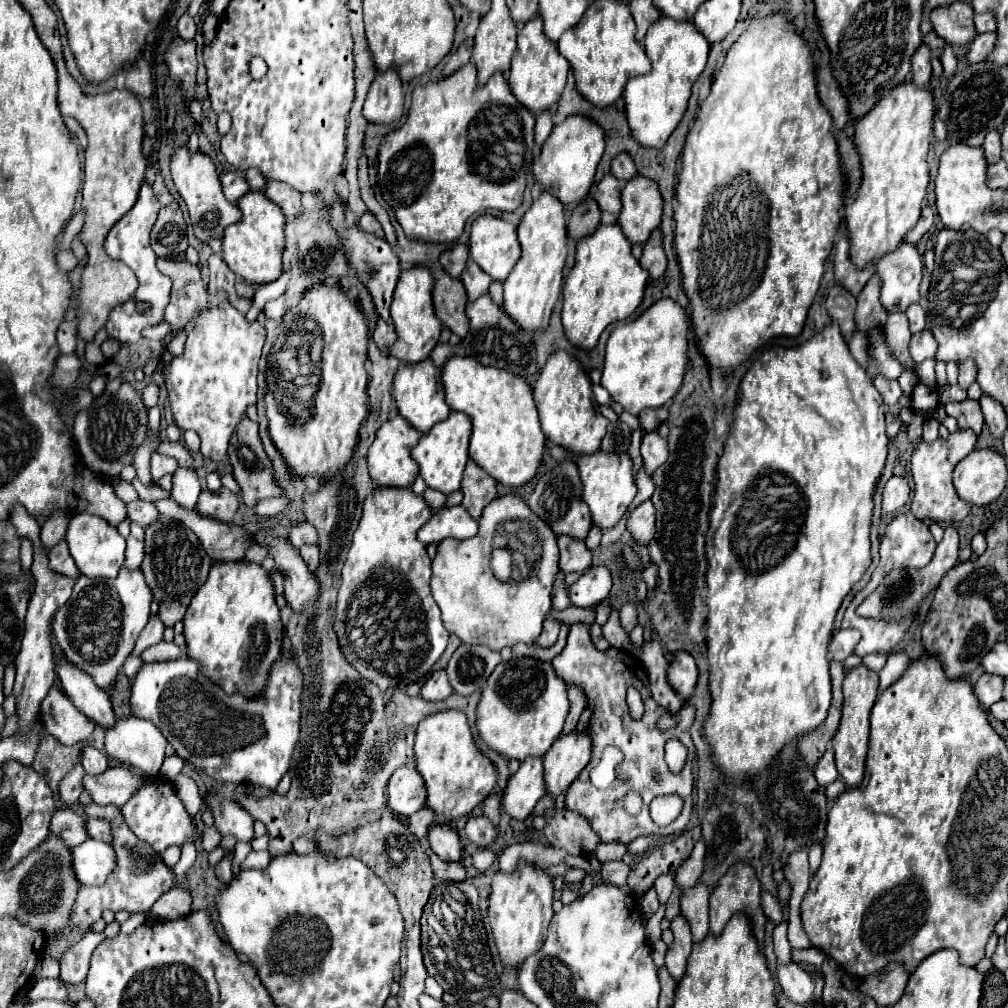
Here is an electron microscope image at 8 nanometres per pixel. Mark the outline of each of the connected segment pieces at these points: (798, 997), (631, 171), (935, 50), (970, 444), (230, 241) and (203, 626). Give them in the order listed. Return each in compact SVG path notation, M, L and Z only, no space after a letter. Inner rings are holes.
M798 965L778 967L778 981L790 1003L808 1005L808 1001L812 1001L814 983L812 983L810 975L804 969L800 969Z
M620 153L612 159L612 175L620 181L630 181L636 175L636 167L632 163L632 157L628 157L626 153Z
M930 31L928 35L924 35L924 37L922 37L922 41L930 45L930 51L932 51L932 55L934 55L934 57L940 57L940 55L942 55L942 51L944 51L944 47L946 47L946 41L944 41L944 39L940 39L934 31Z
M972 429L952 433L946 441L936 439L934 443L920 443L920 447L914 451L910 459L910 473L914 479L914 497L910 511L922 519L922 521L962 521L970 513L970 503L964 503L956 495L956 489L952 485L952 471L954 467L970 455L970 451L976 447L976 433Z
M250 191L240 201L242 221L230 225L222 239L222 257L226 265L252 285L266 285L282 275L282 253L284 253L284 215L276 203L266 199L262 191Z
M252 561L214 563L206 583L192 597L184 617L188 657L202 665L202 673L228 693L240 691L254 697L266 685L268 671L282 647L284 625L274 601L268 571Z

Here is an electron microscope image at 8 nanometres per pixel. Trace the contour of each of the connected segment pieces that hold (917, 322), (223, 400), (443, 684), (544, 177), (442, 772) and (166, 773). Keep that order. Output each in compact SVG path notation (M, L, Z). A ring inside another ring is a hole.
M912 303L912 307L908 307L906 317L910 321L910 331L912 333L920 333L926 327L926 311L922 309L920 303Z
M218 291L216 299L218 305L210 303L208 311L198 311L194 315L184 353L164 363L160 371L176 425L182 431L194 429L200 435L200 453L206 459L224 461L236 427L244 419L248 407L256 405L256 373L266 329L258 321L248 321L246 315L226 299L224 291Z
M434 671L430 679L422 685L422 691L420 691L420 695L426 701L444 701L450 697L450 693L452 693L452 687L448 683L446 671Z
M570 115L562 121L562 125L556 125L542 145L542 153L538 163L534 163L534 177L544 187L544 191L550 191L554 197L558 197L564 205L580 203L594 181L596 167L600 163L600 157L604 153L604 129L592 121L584 119L584 115Z
M458 709L440 711L420 721L416 731L416 767L426 783L426 805L448 821L458 821L484 803L498 781L496 765L476 747L468 719Z
M170 755L170 757L164 759L164 765L160 769L160 777L172 779L172 777L176 777L182 771L182 767L184 767L184 761L178 755Z

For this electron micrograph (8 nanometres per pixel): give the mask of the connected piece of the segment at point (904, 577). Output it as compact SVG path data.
M946 527L944 529L944 537L936 547L936 553L932 557L932 561L924 567L918 569L914 573L906 573L906 571L892 571L888 575L888 579L884 581L884 585L880 585L860 607L858 607L858 615L862 617L882 617L882 619L900 619L902 615L906 615L908 611L912 611L916 605L920 605L924 601L924 597L938 587L942 575L954 567L958 563L958 533L954 527Z

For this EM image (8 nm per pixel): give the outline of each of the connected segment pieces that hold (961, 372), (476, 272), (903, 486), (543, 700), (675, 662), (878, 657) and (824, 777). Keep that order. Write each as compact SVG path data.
M964 361L958 365L958 385L962 389L968 389L970 383L976 379L976 363L974 361Z
M468 259L468 263L466 263L466 267L464 267L460 279L462 279L462 283L466 285L466 291L468 291L468 299L470 299L470 301L474 301L474 299L478 299L480 295L488 293L488 287L490 287L490 283L492 283L490 275L486 275L472 259Z
M892 475L890 481L886 483L884 487L884 495L882 495L882 513L888 515L888 513L898 513L908 497L910 497L910 483L904 475Z
M514 657L510 661L500 663L492 677L488 679L486 689L482 691L482 699L478 703L478 733L482 741L502 753L508 759L524 761L526 757L542 757L550 745L560 737L564 721L568 715L568 697L566 697L566 683L556 675L552 663L544 663L532 657Z
M678 651L674 655L670 669L668 669L668 681L670 681L672 689L682 699L692 697L692 691L696 689L696 681L698 681L698 667L696 667L696 661L690 653Z
M886 651L886 653L870 653L870 655L866 655L862 661L864 661L864 665L870 667L872 671L880 671L880 669L884 667L888 655L890 655L890 651Z
M828 747L828 751L820 757L820 763L816 763L814 775L816 775L818 785L822 785L822 787L832 783L838 777L838 771L836 771L836 765L834 765L834 751L832 751L832 747Z

